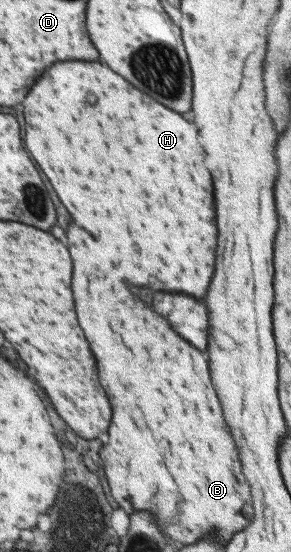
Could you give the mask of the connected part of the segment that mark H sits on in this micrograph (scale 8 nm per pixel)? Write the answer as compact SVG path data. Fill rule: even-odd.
M65 61L65 63L57 63L57 65L49 65L49 69L45 69L45 77L41 77L41 81L37 81L37 85L33 85L33 93L29 93L29 97L25 97L25 145L29 145L29 153L33 153L33 161L35 165L41 165L41 173L45 173L45 177L49 177L49 181L53 181L53 189L57 189L57 197L63 203L63 207L67 209L67 213L71 215L75 225L85 225L85 229L89 229L89 233L93 233L93 237L97 237L99 241L107 243L107 245L115 245L115 249L121 249L119 253L129 257L127 261L123 261L125 269L133 269L133 273L123 273L125 281L133 283L133 285L143 285L149 287L153 291L167 291L167 293L183 293L196 299L201 299L207 292L211 274L213 274L213 257L215 257L215 211L213 211L213 195L211 195L211 177L207 173L207 169L201 165L203 161L203 149L197 145L197 129L187 123L185 119L181 119L177 113L169 111L167 107L159 105L157 101L153 101L151 97L147 97L145 93L137 91L135 87L131 87L127 81L123 81L119 75L115 75L111 69L107 69L101 63L87 63L87 61Z

